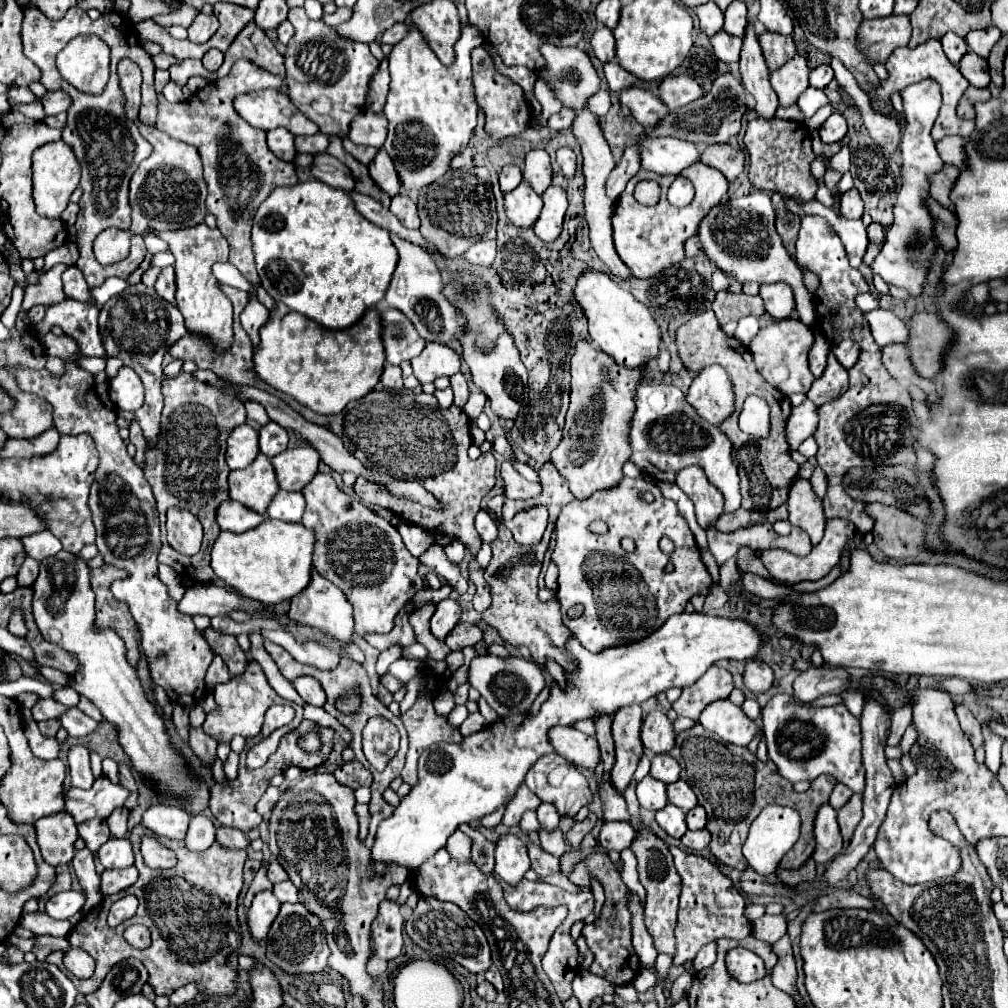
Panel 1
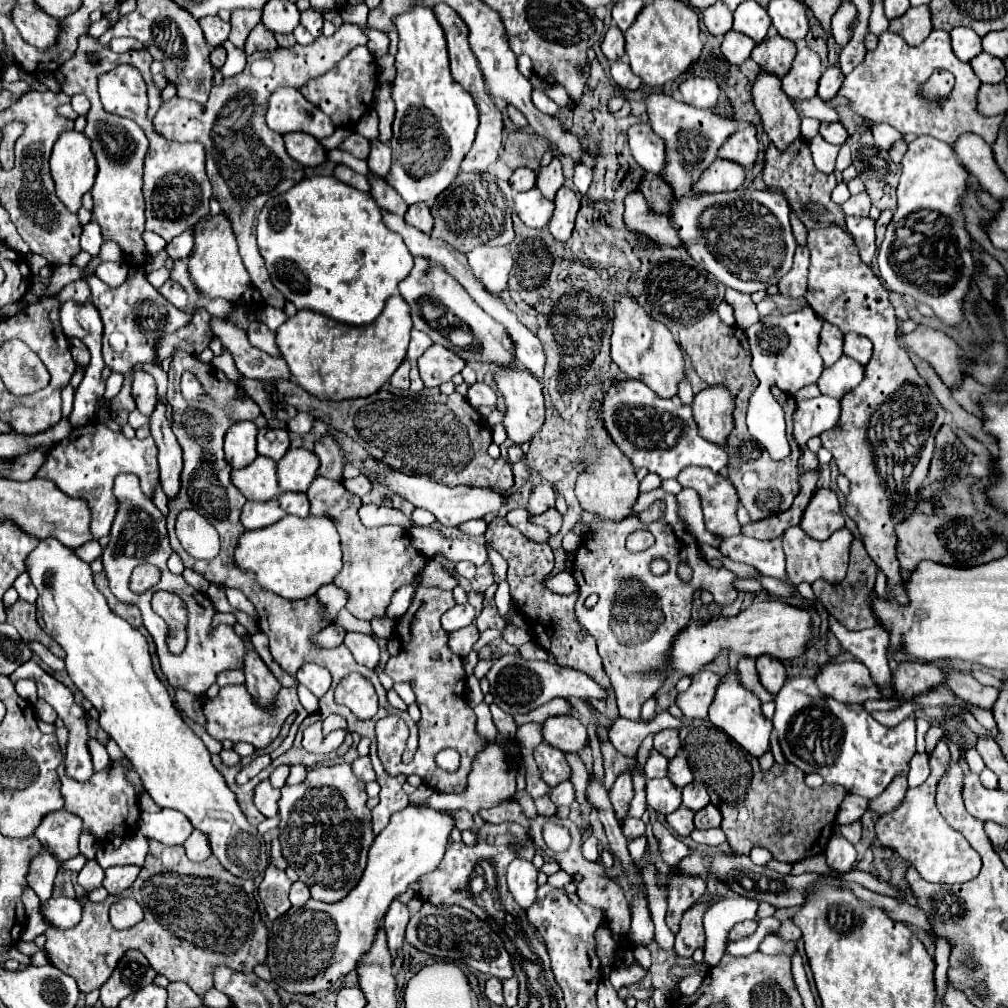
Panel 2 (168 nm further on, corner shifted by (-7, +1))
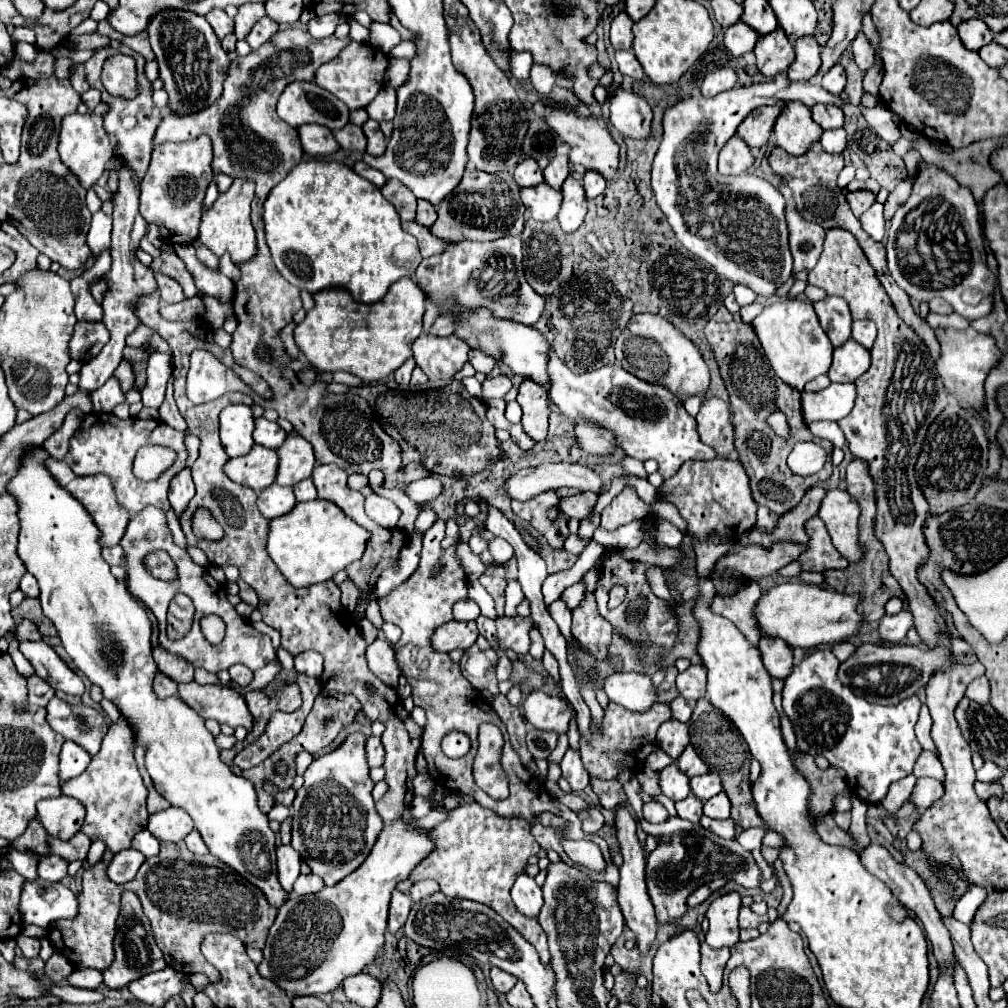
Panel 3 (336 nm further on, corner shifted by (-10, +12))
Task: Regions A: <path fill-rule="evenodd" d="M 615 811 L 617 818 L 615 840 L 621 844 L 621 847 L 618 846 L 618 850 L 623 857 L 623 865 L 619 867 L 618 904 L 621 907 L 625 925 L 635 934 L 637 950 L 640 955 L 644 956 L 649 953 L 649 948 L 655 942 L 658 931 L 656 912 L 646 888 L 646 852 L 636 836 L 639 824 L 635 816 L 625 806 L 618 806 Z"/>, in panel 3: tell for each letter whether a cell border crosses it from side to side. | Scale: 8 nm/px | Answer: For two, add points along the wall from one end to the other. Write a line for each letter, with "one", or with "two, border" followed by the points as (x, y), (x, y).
A: one

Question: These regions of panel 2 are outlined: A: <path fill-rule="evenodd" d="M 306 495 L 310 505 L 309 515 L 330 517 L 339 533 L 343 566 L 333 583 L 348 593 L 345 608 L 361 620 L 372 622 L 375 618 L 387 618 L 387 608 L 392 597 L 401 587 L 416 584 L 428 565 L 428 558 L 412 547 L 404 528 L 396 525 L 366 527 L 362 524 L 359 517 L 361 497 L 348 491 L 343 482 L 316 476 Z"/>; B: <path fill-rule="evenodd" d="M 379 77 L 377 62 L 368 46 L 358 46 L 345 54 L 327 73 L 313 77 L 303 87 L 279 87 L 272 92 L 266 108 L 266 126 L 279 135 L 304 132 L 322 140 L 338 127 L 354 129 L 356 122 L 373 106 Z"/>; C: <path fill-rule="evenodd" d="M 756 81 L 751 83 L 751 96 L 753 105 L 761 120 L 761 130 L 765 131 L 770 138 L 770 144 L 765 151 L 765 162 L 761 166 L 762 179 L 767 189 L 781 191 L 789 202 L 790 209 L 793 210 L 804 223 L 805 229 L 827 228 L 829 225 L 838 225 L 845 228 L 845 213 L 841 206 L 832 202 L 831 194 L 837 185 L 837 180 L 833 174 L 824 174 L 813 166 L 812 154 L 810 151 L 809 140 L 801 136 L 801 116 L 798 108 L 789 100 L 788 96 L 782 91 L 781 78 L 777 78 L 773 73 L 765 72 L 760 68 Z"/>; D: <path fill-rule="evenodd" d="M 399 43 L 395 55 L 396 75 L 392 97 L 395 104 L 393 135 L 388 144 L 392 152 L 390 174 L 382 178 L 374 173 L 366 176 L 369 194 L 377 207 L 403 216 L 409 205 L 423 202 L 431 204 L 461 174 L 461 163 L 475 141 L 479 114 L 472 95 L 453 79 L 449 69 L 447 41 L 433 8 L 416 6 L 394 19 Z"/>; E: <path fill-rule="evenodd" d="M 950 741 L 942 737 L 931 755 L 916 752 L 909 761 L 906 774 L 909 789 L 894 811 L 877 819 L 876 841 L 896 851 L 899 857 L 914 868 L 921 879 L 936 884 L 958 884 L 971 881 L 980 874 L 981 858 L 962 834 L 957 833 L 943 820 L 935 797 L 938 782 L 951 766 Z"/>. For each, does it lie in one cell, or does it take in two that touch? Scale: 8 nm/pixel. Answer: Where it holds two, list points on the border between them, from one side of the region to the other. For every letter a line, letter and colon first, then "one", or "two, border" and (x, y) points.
A: one
B: two, border (299, 88), (302, 95), (319, 108), (337, 127)
C: two, border (800, 136), (782, 149), (770, 142)
D: two, border (385, 178), (397, 192), (408, 205)
E: two, border (929, 755), (929, 772), (927, 777), (918, 785), (909, 788)

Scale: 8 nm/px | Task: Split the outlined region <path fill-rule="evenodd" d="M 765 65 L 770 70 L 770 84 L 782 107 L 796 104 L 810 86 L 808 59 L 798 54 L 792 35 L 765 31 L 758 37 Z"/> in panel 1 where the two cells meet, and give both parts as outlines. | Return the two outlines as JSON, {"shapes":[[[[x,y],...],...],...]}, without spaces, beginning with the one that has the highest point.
{"shapes":[[[[765,31],[758,37],[763,59],[770,71],[781,68],[798,54],[792,35]]],[[[800,54],[783,64],[781,68],[770,71],[771,88],[775,91],[779,105],[788,107],[797,103],[801,93],[810,86],[808,82],[809,73],[808,59],[800,56]]]]}

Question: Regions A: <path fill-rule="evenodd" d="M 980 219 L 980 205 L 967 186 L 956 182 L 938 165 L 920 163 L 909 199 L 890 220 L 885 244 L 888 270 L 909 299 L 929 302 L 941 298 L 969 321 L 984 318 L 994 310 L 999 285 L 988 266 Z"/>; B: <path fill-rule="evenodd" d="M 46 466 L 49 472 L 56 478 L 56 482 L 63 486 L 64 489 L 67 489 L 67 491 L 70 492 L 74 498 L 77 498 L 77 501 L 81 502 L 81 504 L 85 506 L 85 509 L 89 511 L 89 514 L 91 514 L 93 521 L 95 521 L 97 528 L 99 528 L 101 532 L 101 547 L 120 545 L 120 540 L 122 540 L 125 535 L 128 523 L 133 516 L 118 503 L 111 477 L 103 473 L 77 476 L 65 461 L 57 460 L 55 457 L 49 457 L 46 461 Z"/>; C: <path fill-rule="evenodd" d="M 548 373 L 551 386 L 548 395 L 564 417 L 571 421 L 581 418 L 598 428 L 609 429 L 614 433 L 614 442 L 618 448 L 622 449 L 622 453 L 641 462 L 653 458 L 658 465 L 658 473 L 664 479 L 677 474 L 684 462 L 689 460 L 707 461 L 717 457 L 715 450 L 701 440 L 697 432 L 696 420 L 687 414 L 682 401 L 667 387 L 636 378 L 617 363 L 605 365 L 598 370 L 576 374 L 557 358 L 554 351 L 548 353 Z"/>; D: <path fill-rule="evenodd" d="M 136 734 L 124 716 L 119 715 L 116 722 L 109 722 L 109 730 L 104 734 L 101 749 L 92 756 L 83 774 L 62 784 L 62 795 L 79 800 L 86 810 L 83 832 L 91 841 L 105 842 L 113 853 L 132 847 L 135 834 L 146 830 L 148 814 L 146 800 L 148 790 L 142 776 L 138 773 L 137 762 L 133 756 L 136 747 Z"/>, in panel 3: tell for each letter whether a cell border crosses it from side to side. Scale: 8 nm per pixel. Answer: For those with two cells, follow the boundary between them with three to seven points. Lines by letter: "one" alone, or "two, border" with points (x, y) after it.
A: one
B: one
C: one
D: one

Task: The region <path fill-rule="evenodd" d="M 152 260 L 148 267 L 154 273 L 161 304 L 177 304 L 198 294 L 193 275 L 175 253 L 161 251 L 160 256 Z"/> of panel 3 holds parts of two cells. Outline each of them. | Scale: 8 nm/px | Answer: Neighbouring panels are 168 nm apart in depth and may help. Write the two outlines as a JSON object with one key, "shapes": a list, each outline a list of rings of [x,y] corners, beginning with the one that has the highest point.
{"shapes":[[[[161,251],[159,257],[152,258],[149,269],[153,273],[160,273],[170,276],[181,285],[186,297],[195,297],[198,294],[198,288],[195,286],[194,278],[187,271],[186,264],[175,253]]],[[[154,273],[156,284],[158,286],[158,294],[160,294],[161,304],[177,304],[186,300],[185,293],[178,282],[175,282],[170,276]]]]}

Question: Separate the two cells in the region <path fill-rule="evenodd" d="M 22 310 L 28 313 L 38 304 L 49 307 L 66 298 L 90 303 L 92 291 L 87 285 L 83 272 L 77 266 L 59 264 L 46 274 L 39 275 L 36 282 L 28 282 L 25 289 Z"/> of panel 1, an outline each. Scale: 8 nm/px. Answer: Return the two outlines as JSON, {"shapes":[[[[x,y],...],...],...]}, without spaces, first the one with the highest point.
{"shapes":[[[[59,264],[46,274],[39,275],[36,282],[28,282],[25,289],[22,310],[28,313],[33,306],[38,304],[49,307],[64,302],[67,296],[63,290],[61,275],[68,266]]],[[[68,266],[61,275],[63,290],[69,299],[90,303],[92,291],[87,285],[83,272],[77,266]]]]}

